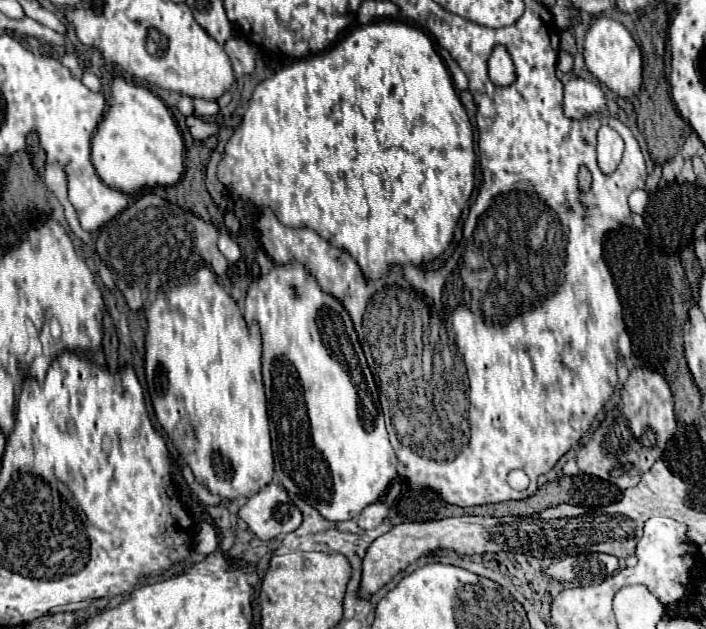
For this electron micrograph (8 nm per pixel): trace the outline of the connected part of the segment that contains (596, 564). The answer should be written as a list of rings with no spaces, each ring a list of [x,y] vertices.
[[[590,554],[590,556],[568,556],[564,560],[556,560],[546,574],[558,582],[578,584],[578,580],[586,582],[602,582],[620,570],[620,560],[610,554]]]

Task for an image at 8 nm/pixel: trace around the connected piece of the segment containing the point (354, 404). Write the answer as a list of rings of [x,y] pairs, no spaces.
[[[286,262],[286,264],[272,264],[272,268],[266,274],[260,274],[248,288],[248,296],[246,296],[244,304],[244,314],[246,320],[250,318],[257,324],[260,324],[260,334],[262,334],[262,378],[264,378],[264,388],[266,388],[266,400],[268,400],[268,416],[270,416],[270,436],[272,436],[272,450],[274,450],[274,468],[276,468],[276,476],[280,478],[280,482],[284,484],[284,488],[290,494],[300,496],[302,500],[306,500],[310,506],[314,506],[326,520],[350,520],[356,518],[364,506],[376,502],[388,488],[388,484],[392,482],[392,478],[396,476],[396,454],[388,442],[388,432],[384,426],[384,414],[380,410],[380,402],[378,402],[378,388],[374,382],[374,376],[366,364],[362,346],[358,342],[358,334],[354,330],[354,324],[350,320],[348,310],[342,306],[342,302],[338,302],[338,298],[334,298],[332,294],[326,294],[316,278],[306,270],[306,264],[302,262]]]

